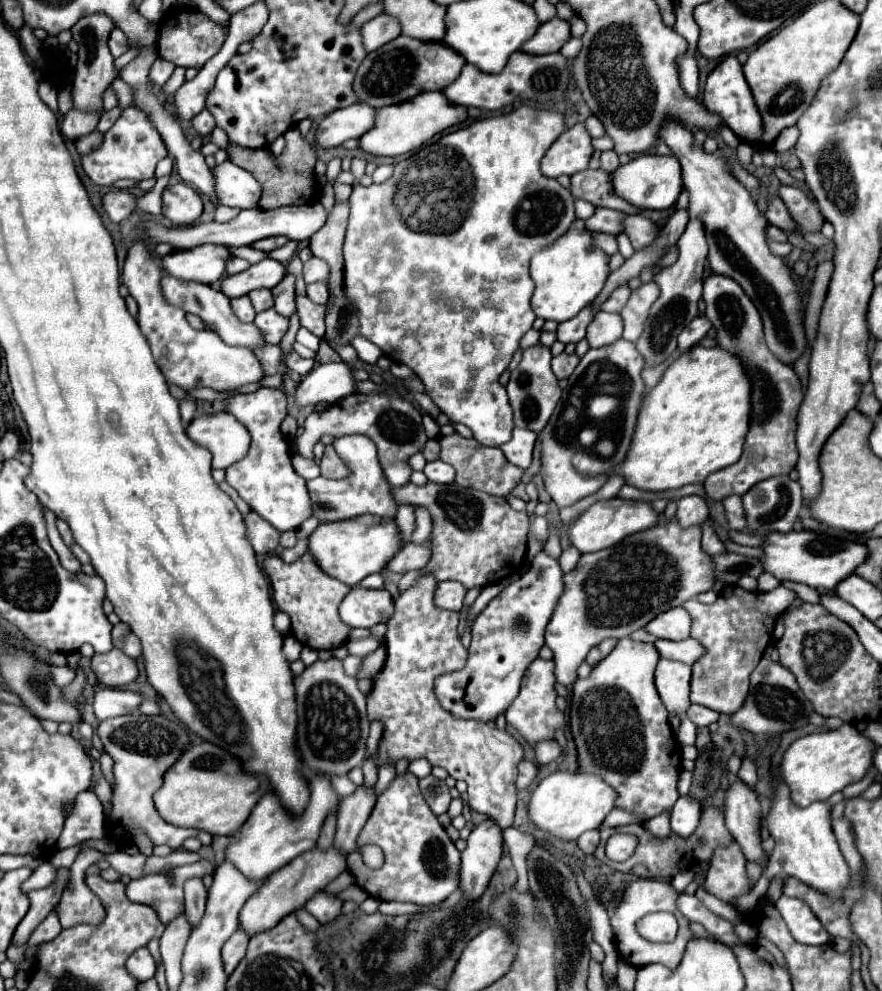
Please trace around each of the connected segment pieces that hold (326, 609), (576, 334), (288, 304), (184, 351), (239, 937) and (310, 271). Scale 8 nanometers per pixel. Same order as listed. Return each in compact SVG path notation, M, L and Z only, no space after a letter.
M310 552L298 558L292 564L282 562L278 556L268 556L264 560L264 570L270 578L274 590L274 602L278 610L286 612L292 620L292 634L298 642L314 648L314 650L334 650L344 646L352 628L346 626L338 616L338 606L344 596L352 590L348 584L328 576L314 560Z
M584 308L580 314L576 314L574 318L558 324L558 330L556 330L556 338L558 342L562 344L578 344L584 336L586 336L586 326L590 324L590 320L594 318L592 314L592 308Z
M288 274L278 286L274 286L272 290L274 294L274 308L278 314L282 314L284 318L290 318L294 312L296 312L296 306L294 306L294 276Z
M144 238L136 240L130 248L128 248L128 254L126 254L126 262L124 262L124 268L122 268L122 282L128 286L130 294L134 296L134 300L138 302L138 326L140 326L140 316L142 316L142 334L146 336L150 348L152 348L152 354L156 358L156 364L160 366L164 378L168 384L176 384L180 386L182 390L192 390L192 388L212 388L212 390L236 390L240 386L246 386L250 382L258 382L262 380L262 368L260 368L260 362L256 360L256 356L252 354L250 348L244 348L244 346L228 346L224 344L212 330L194 330L188 320L186 320L186 312L178 306L170 306L164 296L162 296L162 290L160 290L160 280L162 280L162 274L160 274L160 266L156 264L154 260L154 254L152 254L152 248L148 246L148 242Z
M236 930L230 940L222 948L222 962L226 974L232 974L238 962L246 956L246 946L248 946L248 936L242 930Z
M312 258L304 264L304 280L306 284L312 284L312 282L324 282L326 286L330 284L330 266L320 260L320 258Z

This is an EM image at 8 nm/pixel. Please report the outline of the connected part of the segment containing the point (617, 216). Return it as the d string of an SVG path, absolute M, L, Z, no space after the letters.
M596 208L596 212L586 220L588 230L598 230L598 232L608 232L608 234L620 234L622 224L620 220L626 214L618 210L608 210L608 208Z

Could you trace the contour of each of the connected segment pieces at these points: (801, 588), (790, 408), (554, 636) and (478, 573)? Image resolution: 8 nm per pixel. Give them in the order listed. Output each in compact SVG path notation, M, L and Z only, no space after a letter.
M782 582L782 586L786 586L788 590L794 590L796 592L796 596L800 598L800 600L804 600L804 602L820 602L820 594L814 590L814 588L810 588L810 586L806 586L806 584L794 584L794 582Z
M712 274L704 280L704 302L706 302L706 318L712 322L716 330L716 342L720 348L736 354L750 378L750 430L746 434L742 458L706 478L706 494L712 500L722 500L732 494L746 494L754 484L788 474L798 460L796 452L796 414L802 404L802 388L794 370L774 358L768 346L764 344L762 320L750 298L744 290L730 278Z
M662 520L658 526L632 534L610 546L606 550L594 554L582 554L578 566L564 576L564 596L560 598L556 612L546 628L546 646L554 652L554 674L560 684L572 684L576 678L576 670L580 662L586 658L588 650L600 644L604 638L624 638L634 630L644 628L646 622L662 614L662 610L670 610L682 606L686 600L694 598L700 592L706 592L714 586L714 568L712 560L700 548L700 526L680 528L678 520L672 522Z
M408 482L400 488L392 488L392 496L394 496L396 504L408 504L414 508L422 506L432 516L432 558L424 570L404 574L400 580L400 590L406 590L408 586L412 586L414 580L426 572L436 574L436 578L440 582L456 580L456 582L462 582L466 588L488 586L488 584L500 582L506 574L512 576L512 574L520 572L524 556L526 556L526 536L528 536L528 528L530 528L530 518L526 512L512 510L504 498L490 496L486 492L472 490L472 488L462 488L454 482L452 484L426 482L424 486L416 486L416 484Z

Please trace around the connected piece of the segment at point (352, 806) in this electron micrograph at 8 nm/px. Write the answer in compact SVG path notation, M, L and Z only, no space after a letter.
M358 786L358 790L352 796L342 798L336 816L338 820L336 820L336 838L334 838L334 846L338 848L340 854L348 856L354 850L358 850L356 838L362 826L366 824L374 804L376 804L374 790L366 790L364 786Z

